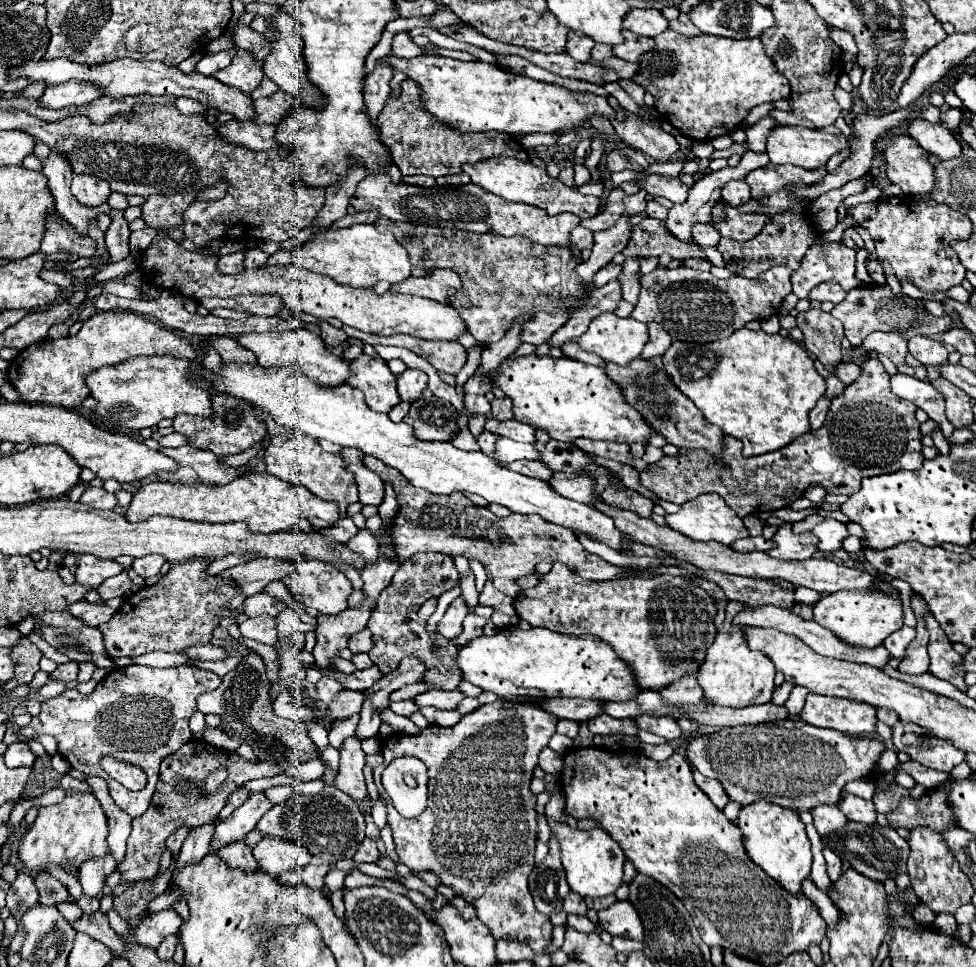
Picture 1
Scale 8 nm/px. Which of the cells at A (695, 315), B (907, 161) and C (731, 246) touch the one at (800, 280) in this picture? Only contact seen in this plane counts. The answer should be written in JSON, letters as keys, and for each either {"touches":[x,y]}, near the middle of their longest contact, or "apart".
{"A":{"touches":[791,282]},"B":"apart","C":{"touches":[806,251]}}

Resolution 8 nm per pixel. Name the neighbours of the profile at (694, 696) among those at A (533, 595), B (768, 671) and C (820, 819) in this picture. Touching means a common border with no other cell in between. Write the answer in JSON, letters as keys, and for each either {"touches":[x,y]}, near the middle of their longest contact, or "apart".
{"A":{"touches":[676,681]},"B":{"touches":[699,686]},"C":"apart"}

